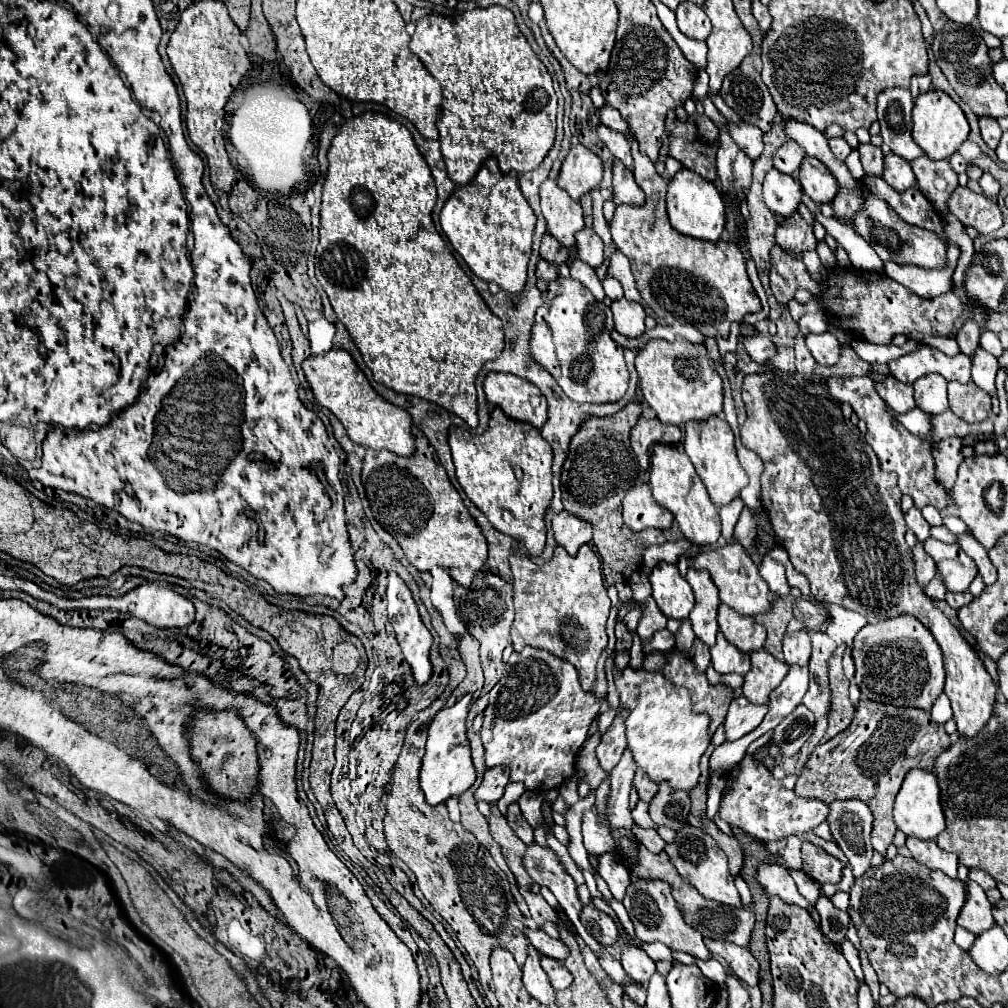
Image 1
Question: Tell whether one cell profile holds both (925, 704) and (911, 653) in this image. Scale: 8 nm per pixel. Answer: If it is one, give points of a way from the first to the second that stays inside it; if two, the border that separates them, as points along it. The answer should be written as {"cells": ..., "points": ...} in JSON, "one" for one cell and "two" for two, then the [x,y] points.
{"cells":"one","points":[[917,703]]}

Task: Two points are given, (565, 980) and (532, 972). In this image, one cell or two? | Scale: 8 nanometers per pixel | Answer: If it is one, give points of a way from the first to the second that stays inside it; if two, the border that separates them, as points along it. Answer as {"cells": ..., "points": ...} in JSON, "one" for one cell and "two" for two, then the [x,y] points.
{"cells":"two","points":[[542,955],[540,959],[541,966],[543,967],[543,970],[547,973],[551,986],[553,986],[553,988],[556,991]]}

